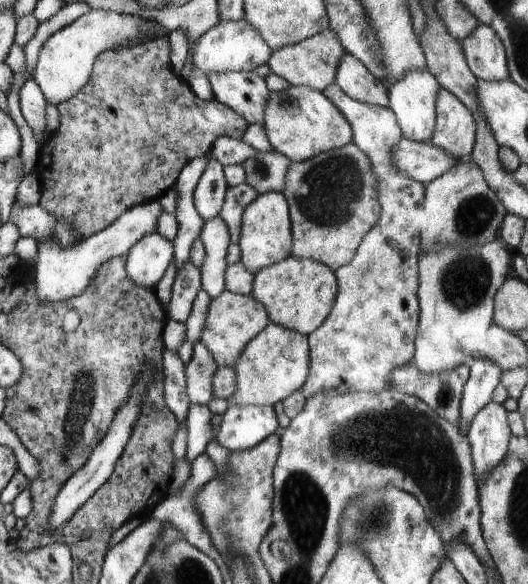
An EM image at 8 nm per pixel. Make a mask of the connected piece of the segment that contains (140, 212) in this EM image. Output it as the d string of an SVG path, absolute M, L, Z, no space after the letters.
M159 200L149 201L125 211L104 231L87 237L74 247L62 249L53 240L38 242L36 297L42 304L55 304L83 294L102 265L116 256L125 258L136 242L156 231L157 219L162 212Z

